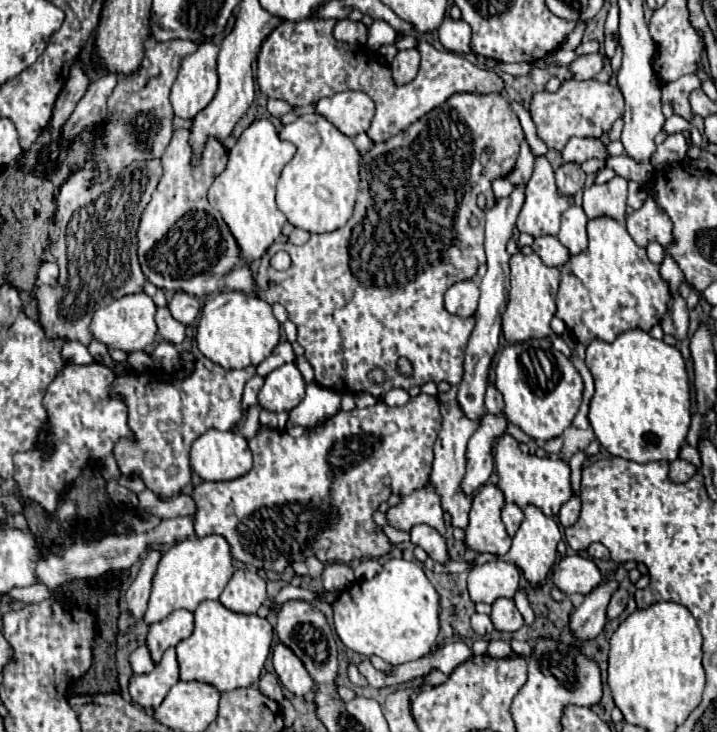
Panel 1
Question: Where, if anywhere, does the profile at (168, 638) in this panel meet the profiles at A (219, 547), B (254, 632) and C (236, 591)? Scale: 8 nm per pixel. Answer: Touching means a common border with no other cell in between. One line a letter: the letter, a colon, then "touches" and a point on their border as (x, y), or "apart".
A: touches (172, 613)
B: touches (192, 631)
C: apart

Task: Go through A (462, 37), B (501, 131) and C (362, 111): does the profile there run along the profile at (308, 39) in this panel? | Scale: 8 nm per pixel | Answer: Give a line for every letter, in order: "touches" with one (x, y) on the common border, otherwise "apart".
A: touches (456, 53)
B: touches (435, 107)
C: touches (356, 90)

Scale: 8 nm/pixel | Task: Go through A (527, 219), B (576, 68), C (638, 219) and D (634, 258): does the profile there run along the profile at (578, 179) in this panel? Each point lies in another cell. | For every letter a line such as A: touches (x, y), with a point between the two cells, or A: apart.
A: touches (557, 190)
B: apart
C: apart
D: apart

